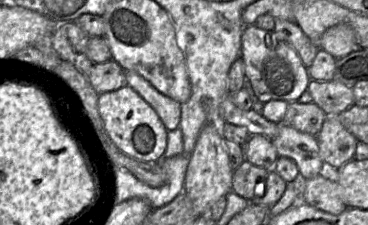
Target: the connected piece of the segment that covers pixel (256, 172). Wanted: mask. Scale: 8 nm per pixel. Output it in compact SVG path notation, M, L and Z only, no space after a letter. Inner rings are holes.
M243 161L238 169L233 171L232 192L248 201L253 200L263 193L269 171Z

